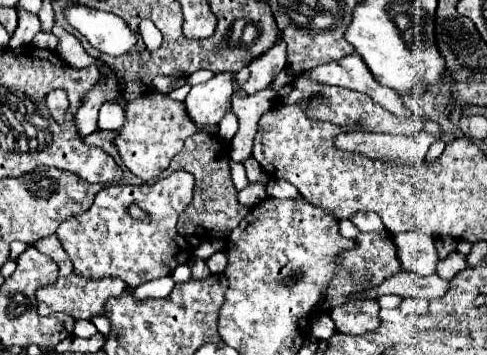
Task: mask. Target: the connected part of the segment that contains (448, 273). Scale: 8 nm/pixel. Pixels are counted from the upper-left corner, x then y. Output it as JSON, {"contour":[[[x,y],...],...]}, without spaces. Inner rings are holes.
{"contour":[[[453,252],[453,254],[449,254],[445,260],[439,260],[439,264],[437,264],[437,274],[439,274],[441,278],[445,278],[445,280],[451,280],[455,274],[459,274],[459,272],[465,270],[465,268],[469,268],[469,266],[467,266],[467,258],[461,256],[459,252]]]}

